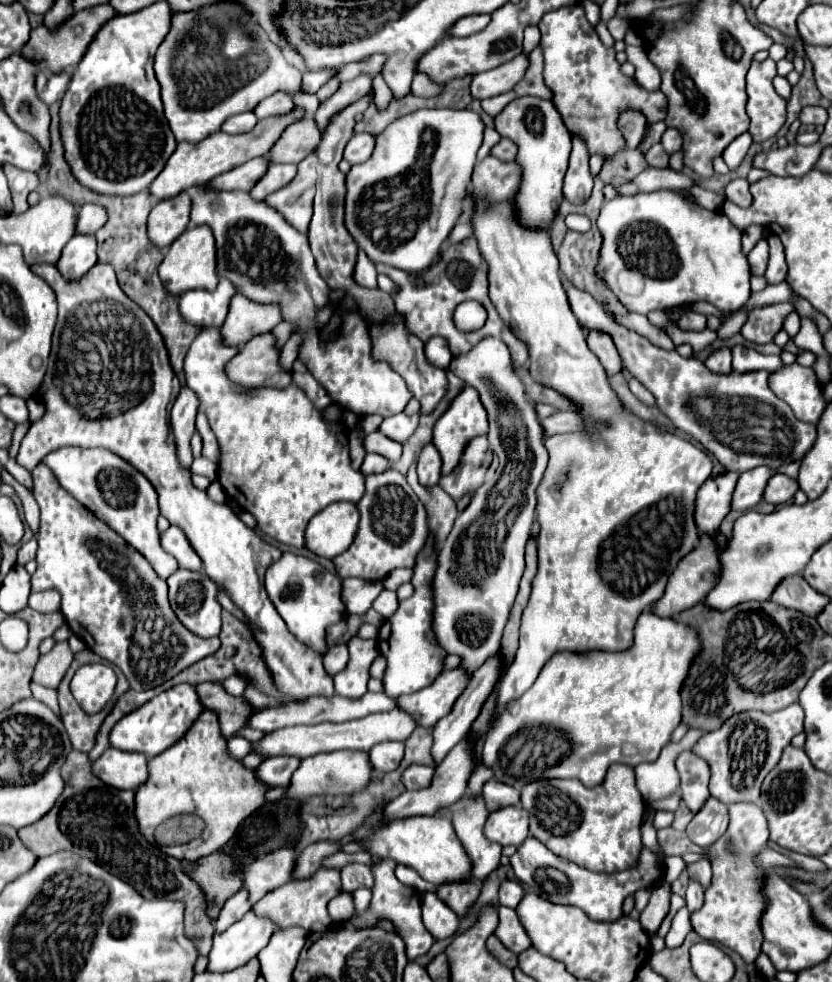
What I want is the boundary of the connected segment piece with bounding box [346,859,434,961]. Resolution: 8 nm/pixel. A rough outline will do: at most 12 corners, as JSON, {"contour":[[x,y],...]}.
{"contour":[[390,859],[372,867],[366,913],[346,923],[374,929],[390,921],[408,961],[434,943],[420,913],[420,893],[394,875]]}

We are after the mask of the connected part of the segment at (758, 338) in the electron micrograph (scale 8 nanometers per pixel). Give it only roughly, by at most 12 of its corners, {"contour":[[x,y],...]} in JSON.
{"contour":[[794,307],[754,309],[740,329],[750,343],[770,343]]}

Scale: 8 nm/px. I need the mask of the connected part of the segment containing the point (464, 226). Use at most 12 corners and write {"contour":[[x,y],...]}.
{"contour":[[458,223],[448,241],[458,243],[460,239],[472,237],[474,229],[470,223]]}

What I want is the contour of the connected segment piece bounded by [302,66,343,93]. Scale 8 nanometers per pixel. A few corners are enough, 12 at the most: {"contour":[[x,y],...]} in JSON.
{"contour":[[343,66],[302,73],[302,89],[316,93]]}

